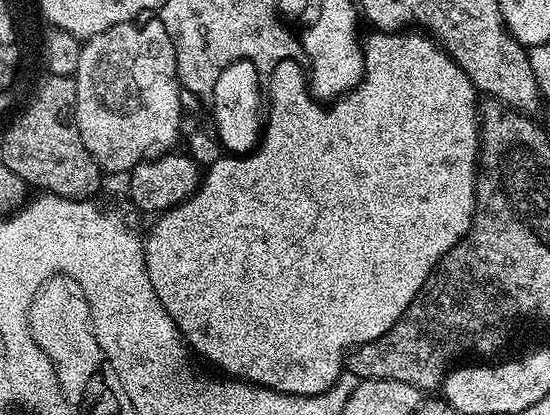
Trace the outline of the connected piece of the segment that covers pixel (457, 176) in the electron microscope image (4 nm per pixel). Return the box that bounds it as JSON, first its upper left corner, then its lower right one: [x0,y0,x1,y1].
[143,29,481,395]

